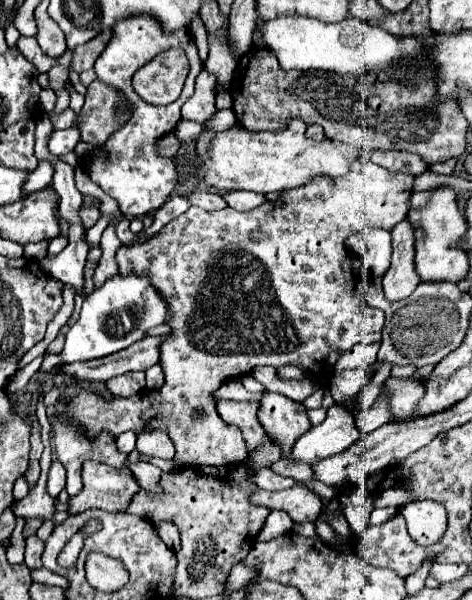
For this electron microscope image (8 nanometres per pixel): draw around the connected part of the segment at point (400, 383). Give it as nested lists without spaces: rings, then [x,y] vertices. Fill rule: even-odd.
[[[388,376],[376,402],[388,398],[388,408],[390,408],[390,416],[392,416],[390,422],[416,420],[418,416],[414,416],[414,408],[418,408],[418,400],[422,400],[424,390],[426,390],[424,380]]]

